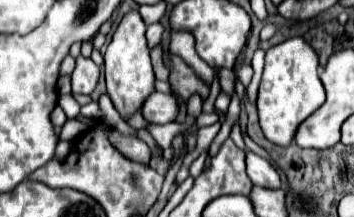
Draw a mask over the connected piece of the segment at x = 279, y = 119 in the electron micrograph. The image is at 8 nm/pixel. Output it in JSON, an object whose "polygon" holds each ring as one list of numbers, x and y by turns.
{"polygon":[[301,37,287,39,267,51,265,71,257,95,257,111,259,111,259,127,273,145,279,147,291,145,297,127,311,113,315,113,321,103,325,103,325,89,319,79,317,67,319,67,317,53]]}

